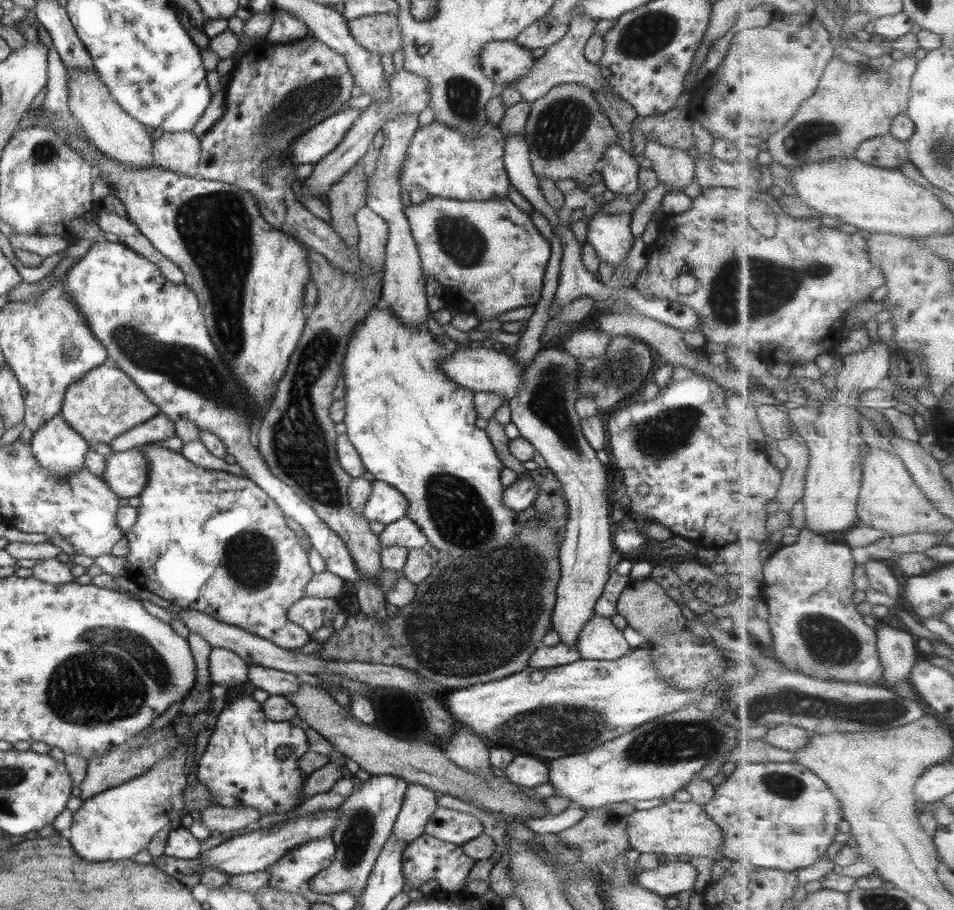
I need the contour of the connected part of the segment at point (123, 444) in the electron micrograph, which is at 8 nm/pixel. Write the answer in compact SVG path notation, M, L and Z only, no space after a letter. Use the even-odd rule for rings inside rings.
M158 413L154 418L147 420L117 436L110 447L113 452L126 452L132 448L142 447L148 443L156 443L175 435L175 424L165 414Z

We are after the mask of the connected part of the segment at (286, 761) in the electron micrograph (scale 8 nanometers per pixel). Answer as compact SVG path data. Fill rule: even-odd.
M243 683L239 686L226 686L225 688L220 688L219 692L226 694L229 701L228 704L218 713L212 736L206 744L205 753L202 754L201 759L198 761L197 780L199 780L202 784L205 784L205 787L209 790L209 792L211 792L211 800L213 800L213 802L215 802L218 806L225 806L226 808L232 808L233 806L237 806L238 808L252 807L255 808L261 816L266 816L266 814L286 814L286 812L292 812L292 810L299 807L305 801L299 797L299 794L301 794L301 785L309 777L309 774L306 774L299 767L300 757L310 750L305 730L302 730L302 728L299 728L298 726L292 726L289 721L274 722L274 720L268 720L261 703L256 702L256 700L252 698L252 695L247 694L247 692L243 692ZM279 746L290 746L293 751L286 757L278 758L275 754L276 749Z

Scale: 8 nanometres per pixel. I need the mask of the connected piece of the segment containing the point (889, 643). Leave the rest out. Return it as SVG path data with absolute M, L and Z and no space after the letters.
M882 622L878 627L879 650L886 668L884 681L895 690L898 682L912 680L912 671L920 658L918 637Z

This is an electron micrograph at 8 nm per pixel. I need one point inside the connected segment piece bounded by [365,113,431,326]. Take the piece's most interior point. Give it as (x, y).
(403, 291)

